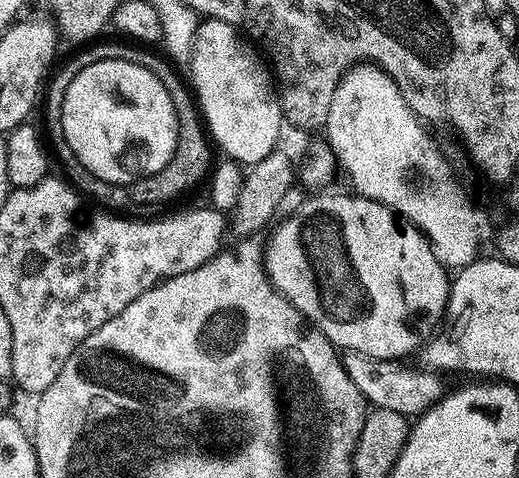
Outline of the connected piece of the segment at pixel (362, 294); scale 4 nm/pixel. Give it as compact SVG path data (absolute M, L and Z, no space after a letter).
M332 191L312 195L309 201L304 201L297 207L296 213L290 214L280 226L277 224L271 230L271 233L273 232L272 238L269 239L268 245L266 241L263 246L264 269L268 272L268 280L304 316L308 324L313 325L318 331L322 331L322 335L326 335L326 339L330 339L330 343L336 346L337 350L361 353L367 357L382 359L383 361L408 359L404 357L410 356L411 353L413 356L419 350L422 339L427 338L441 324L444 311L448 307L449 270L441 265L440 260L436 257L436 252L432 249L432 244L411 221L401 219L392 210L387 209L385 205L372 201L369 197L353 195L351 192L348 192L349 194L328 192Z

